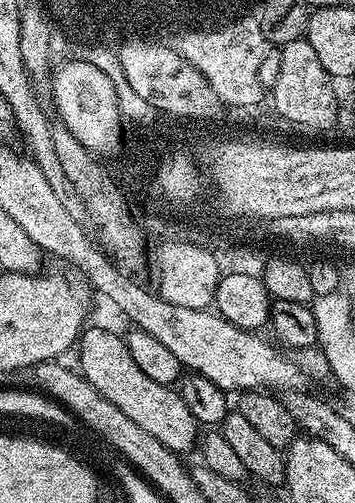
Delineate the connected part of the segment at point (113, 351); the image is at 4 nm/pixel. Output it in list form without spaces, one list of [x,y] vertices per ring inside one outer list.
[[[88,325],[80,333],[77,339],[77,351],[79,350],[79,363],[77,369],[113,408],[121,408],[133,424],[145,428],[152,436],[157,436],[165,448],[176,452],[184,452],[196,445],[201,434],[200,423],[196,422],[193,412],[185,408],[183,397],[178,389],[170,386],[156,384],[149,380],[141,368],[133,361],[133,356],[129,356],[127,343],[122,337],[115,335],[113,331],[106,330],[103,326]]]

